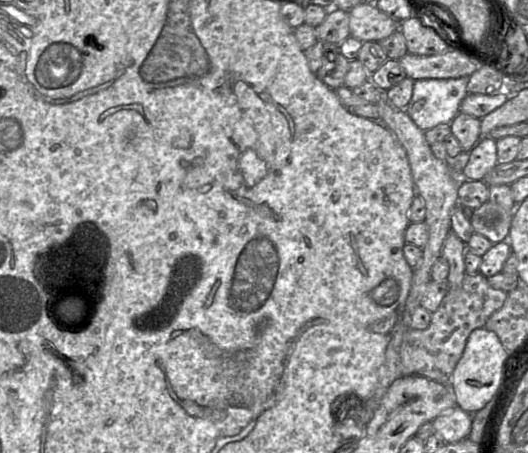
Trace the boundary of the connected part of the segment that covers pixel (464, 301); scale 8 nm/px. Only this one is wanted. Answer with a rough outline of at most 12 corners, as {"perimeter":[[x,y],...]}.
{"perimeter":[[477,272],[409,329],[401,371],[449,384],[507,292]]}

